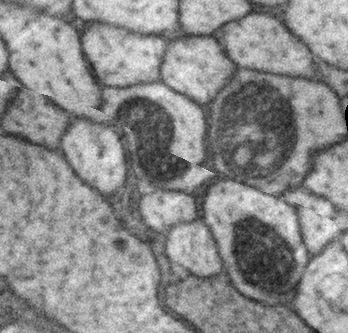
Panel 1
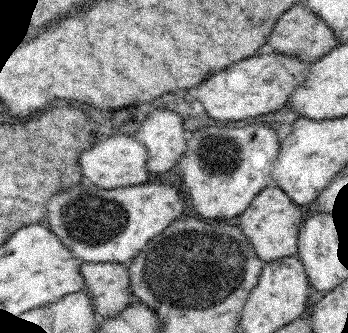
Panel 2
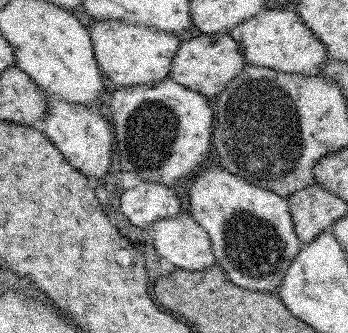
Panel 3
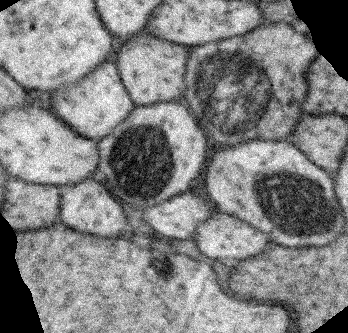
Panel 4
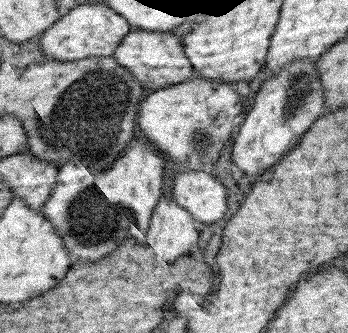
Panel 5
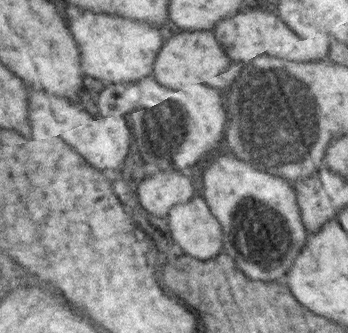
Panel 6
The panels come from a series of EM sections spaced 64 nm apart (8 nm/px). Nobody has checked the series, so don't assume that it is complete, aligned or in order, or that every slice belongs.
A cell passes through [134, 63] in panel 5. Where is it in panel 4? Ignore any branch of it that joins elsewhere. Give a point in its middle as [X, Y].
[150, 70]

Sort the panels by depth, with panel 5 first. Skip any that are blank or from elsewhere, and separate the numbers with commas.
5, 2, 6, 3, 1, 4

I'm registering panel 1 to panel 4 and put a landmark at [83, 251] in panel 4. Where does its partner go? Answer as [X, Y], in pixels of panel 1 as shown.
[66, 197]

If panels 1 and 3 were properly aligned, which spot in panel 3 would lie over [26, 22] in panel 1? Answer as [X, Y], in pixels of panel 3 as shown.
[40, 27]

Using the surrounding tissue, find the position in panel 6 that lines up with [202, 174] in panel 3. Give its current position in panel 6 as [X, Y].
[216, 169]

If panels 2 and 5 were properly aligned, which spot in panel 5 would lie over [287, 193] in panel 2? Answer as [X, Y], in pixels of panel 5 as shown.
[189, 62]

